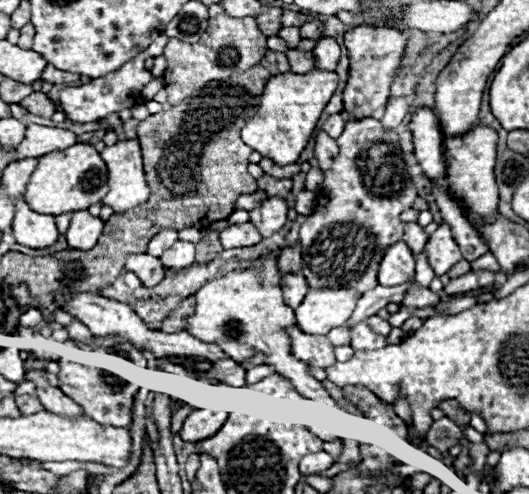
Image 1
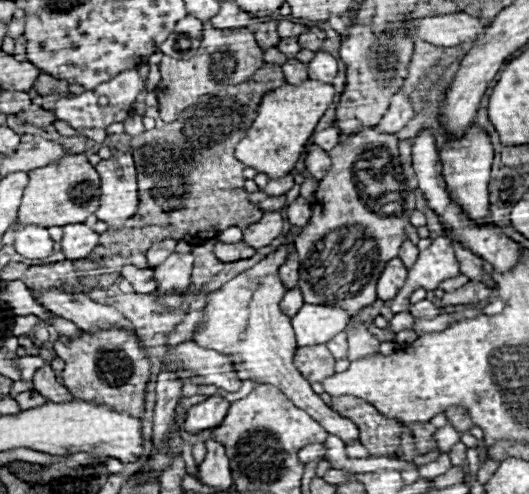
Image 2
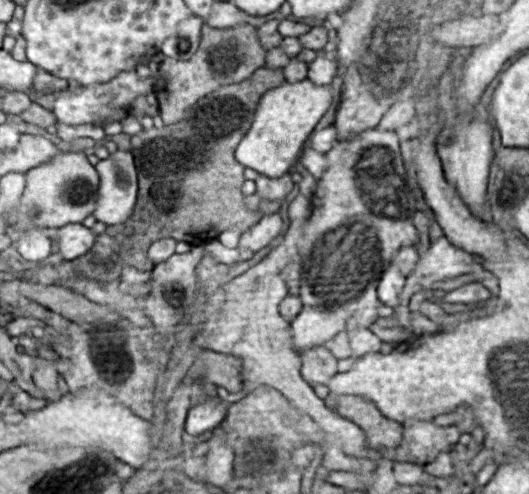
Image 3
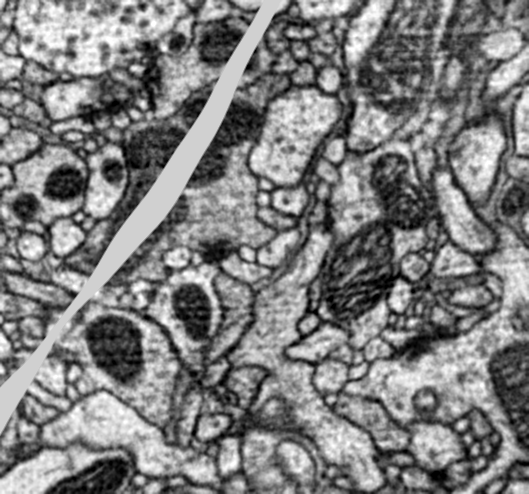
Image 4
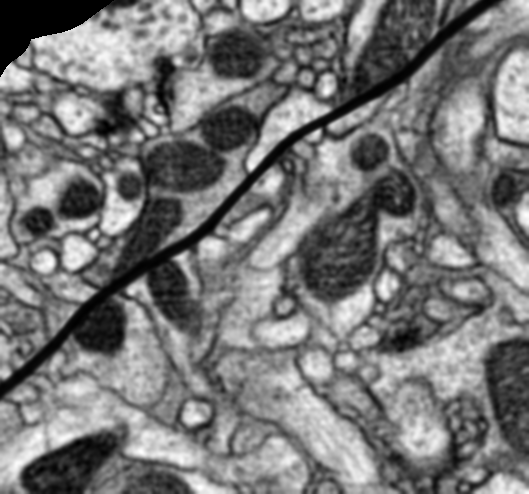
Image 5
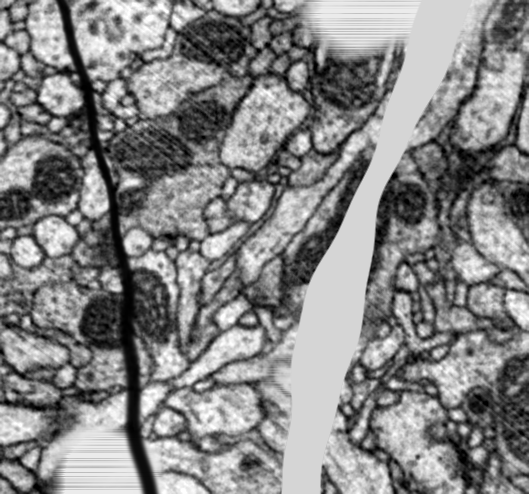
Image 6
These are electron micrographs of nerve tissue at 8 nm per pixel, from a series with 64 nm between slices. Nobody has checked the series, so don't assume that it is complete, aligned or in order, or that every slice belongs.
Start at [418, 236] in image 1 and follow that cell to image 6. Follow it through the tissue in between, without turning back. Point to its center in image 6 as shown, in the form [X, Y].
[405, 279]

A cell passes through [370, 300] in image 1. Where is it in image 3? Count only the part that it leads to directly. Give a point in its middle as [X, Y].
[442, 262]

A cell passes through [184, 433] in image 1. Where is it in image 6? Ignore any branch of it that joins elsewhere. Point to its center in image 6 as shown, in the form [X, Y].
[168, 424]

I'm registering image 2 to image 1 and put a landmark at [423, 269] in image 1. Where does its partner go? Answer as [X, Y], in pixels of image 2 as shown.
[419, 281]

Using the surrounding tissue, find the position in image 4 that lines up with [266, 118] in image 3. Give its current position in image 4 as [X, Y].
[276, 125]

